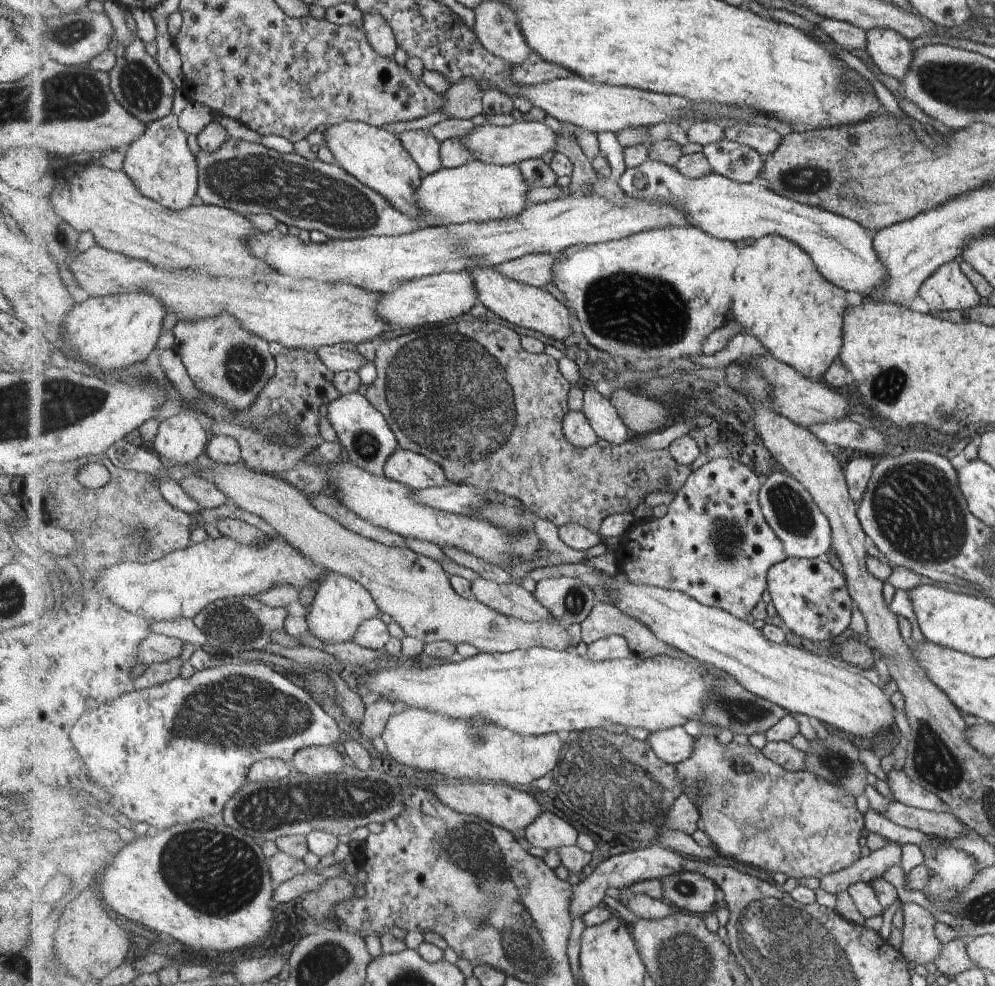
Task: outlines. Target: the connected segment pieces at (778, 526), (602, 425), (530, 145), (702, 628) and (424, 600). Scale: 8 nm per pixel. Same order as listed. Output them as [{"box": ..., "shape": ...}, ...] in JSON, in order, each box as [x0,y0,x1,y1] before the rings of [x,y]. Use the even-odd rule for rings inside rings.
[{"box":[760,472,832,558],"shape":[[[775,472],[764,478],[760,503],[767,522],[785,546],[787,558],[824,558],[832,550],[832,526],[811,493],[788,472]]]},{"box":[582,384,632,445],"shape":[[[590,384],[584,392],[582,411],[590,420],[591,426],[611,445],[622,445],[632,438],[632,433],[617,412],[617,408],[601,392]]]},{"box":[458,121,558,166],"shape":[[[515,121],[510,126],[493,126],[487,123],[484,126],[476,126],[475,130],[467,132],[467,136],[461,136],[458,139],[473,152],[474,159],[498,166],[519,165],[528,159],[543,158],[549,150],[555,154],[558,146],[558,134],[555,129],[546,126],[541,121]]]},{"box":[607,577,896,739],"shape":[[[613,577],[613,588],[607,590],[609,598],[615,598],[615,605],[623,610],[625,614],[641,620],[645,626],[649,626],[655,636],[667,642],[669,646],[675,646],[689,656],[697,658],[711,667],[719,669],[728,676],[739,681],[747,690],[765,698],[797,714],[806,714],[819,719],[825,726],[838,728],[856,737],[874,739],[877,734],[894,733],[896,731],[893,720],[895,709],[889,697],[865,676],[858,674],[857,670],[851,672],[847,668],[842,668],[837,661],[804,652],[800,648],[789,644],[777,644],[769,640],[763,629],[755,628],[737,616],[733,616],[727,610],[702,605],[699,600],[689,596],[687,592],[677,592],[676,590],[665,590],[657,586],[647,586],[647,584],[633,584],[627,579],[626,582],[615,580]]]},{"box":[199,458,571,653],"shape":[[[203,458],[199,464],[203,478],[211,480],[239,508],[261,516],[274,533],[283,536],[305,558],[363,584],[381,613],[390,615],[408,636],[419,638],[425,644],[438,641],[450,641],[455,646],[471,644],[482,653],[507,653],[532,647],[565,651],[571,644],[571,636],[559,622],[523,622],[497,612],[476,597],[463,598],[453,588],[451,575],[441,561],[407,547],[389,547],[348,530],[333,517],[320,512],[301,490],[275,475],[217,463],[209,458]]]}]

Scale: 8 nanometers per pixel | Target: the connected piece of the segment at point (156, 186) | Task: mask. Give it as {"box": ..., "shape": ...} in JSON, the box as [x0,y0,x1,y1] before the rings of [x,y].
{"box":[122,113,199,211],"shape":[[[172,113],[150,123],[147,132],[124,151],[126,158],[122,167],[147,198],[163,204],[165,208],[181,211],[189,208],[198,196],[199,180],[197,156],[187,146],[187,134],[181,128],[179,118]]]}

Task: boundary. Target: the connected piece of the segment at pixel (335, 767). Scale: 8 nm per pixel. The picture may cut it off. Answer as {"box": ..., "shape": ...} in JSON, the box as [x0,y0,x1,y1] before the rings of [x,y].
{"box":[292,746,350,776],"shape":[[[309,746],[295,754],[292,763],[295,770],[308,776],[327,776],[337,774],[350,764],[344,753],[333,747]]]}

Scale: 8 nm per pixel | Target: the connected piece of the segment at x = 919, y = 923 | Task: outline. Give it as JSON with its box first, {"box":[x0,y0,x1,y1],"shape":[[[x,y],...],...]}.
{"box":[899,902,943,965],"shape":[[[911,902],[903,904],[902,940],[899,952],[905,960],[926,965],[941,952],[943,943],[934,934],[935,919],[925,908]]]}

